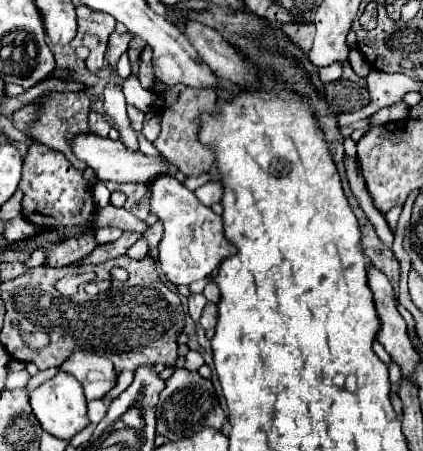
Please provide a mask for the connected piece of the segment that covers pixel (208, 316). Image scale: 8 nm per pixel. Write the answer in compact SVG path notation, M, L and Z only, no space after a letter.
M208 302L203 309L199 323L205 330L212 329L217 323L217 317L217 306L211 302Z

